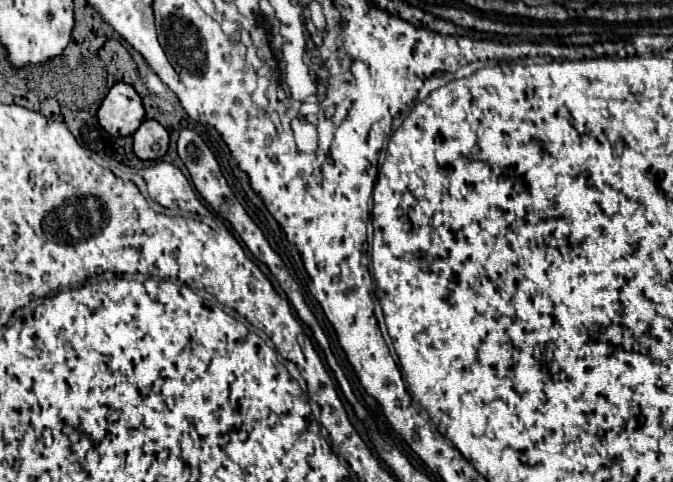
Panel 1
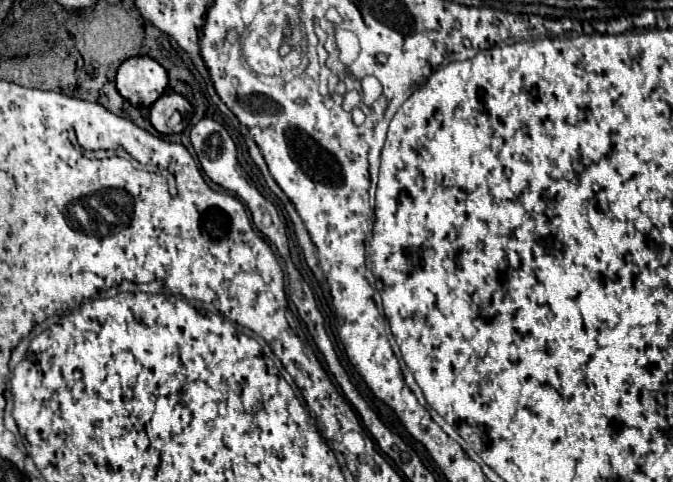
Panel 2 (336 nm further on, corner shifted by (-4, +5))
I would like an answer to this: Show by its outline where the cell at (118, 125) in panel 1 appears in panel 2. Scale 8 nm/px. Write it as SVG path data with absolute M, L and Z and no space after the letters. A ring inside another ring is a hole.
M131 57L117 71L119 93L135 107L153 105L167 87L167 71L151 57Z

